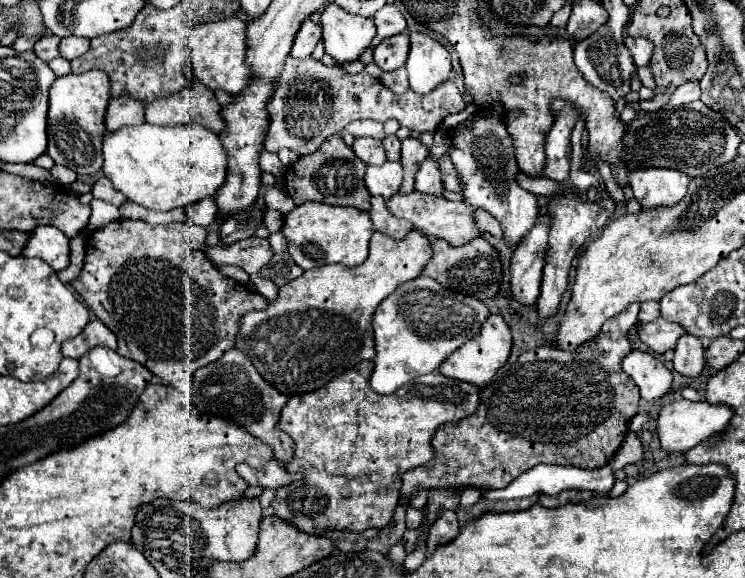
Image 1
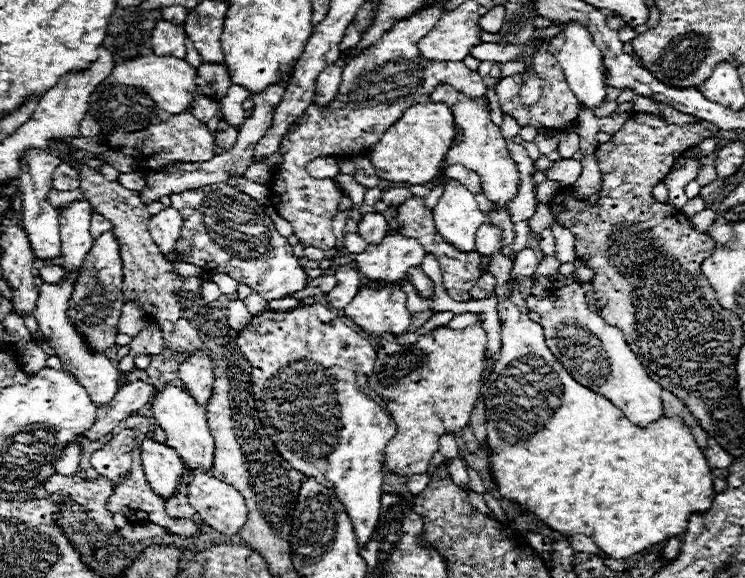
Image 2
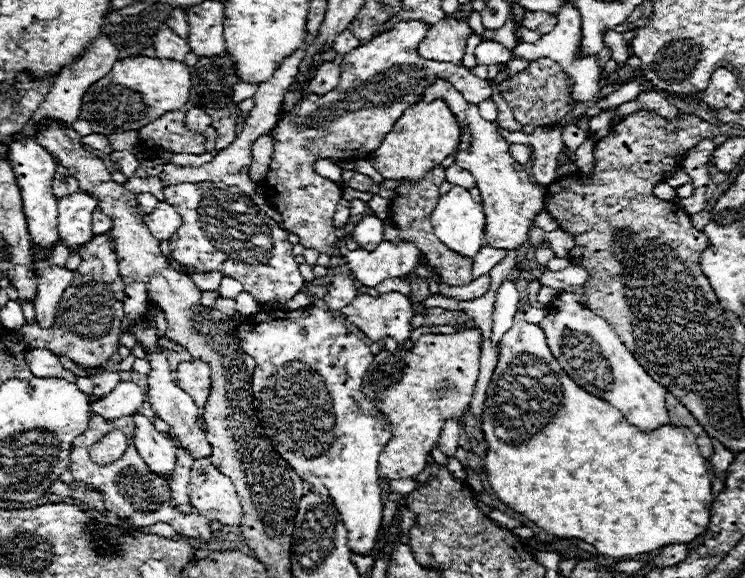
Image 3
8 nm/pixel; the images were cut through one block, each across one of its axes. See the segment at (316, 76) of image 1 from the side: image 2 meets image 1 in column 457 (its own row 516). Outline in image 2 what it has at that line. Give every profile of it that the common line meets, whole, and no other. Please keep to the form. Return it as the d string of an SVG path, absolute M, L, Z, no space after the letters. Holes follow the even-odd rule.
M54 474L44 482L44 488L50 494L60 494L82 506L82 512L88 514L88 518L100 526L102 532L114 532L118 530L112 522L112 512L106 510L108 492L98 486L98 482L88 482L86 478L72 474L72 476L60 476Z

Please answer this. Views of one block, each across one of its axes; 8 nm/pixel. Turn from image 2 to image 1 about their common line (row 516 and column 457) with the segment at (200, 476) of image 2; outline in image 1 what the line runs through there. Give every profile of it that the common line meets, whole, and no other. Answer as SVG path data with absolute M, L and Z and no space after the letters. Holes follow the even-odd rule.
M398 192L386 202L386 206L388 206L388 212L392 216L404 218L416 230L424 232L426 236L442 238L452 246L462 246L462 244L466 244L468 240L472 240L472 238L476 238L480 234L480 230L474 224L474 218L472 218L476 208L470 208L470 206L462 204L462 200L450 202L450 200L442 198L442 196L438 198L438 196L422 196L420 192L410 192L410 194L400 194Z

